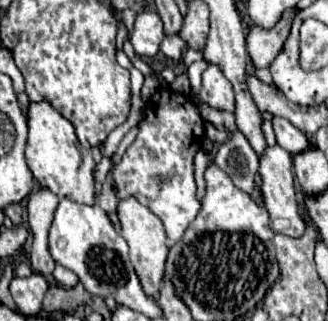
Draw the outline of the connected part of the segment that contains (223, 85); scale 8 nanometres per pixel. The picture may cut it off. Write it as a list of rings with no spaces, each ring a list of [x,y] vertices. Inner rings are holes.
[[[208,65],[202,73],[202,89],[200,89],[200,101],[224,109],[224,111],[234,111],[236,109],[236,99],[234,99],[234,89],[232,83],[220,73],[216,65]]]

